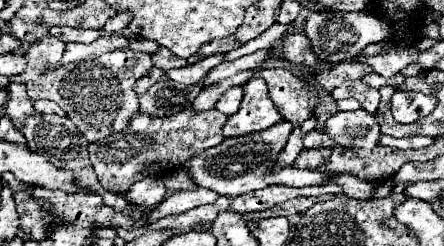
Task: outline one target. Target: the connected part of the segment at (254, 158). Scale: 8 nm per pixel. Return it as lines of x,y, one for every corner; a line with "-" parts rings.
280,120
278,124
270,126
268,130
262,130
262,132
256,132
256,134
224,138
216,148
208,148
206,152
198,154
196,158
192,158
182,168
186,168
190,172
192,180
198,186
214,190
220,196
228,196
228,198
242,196
242,194
248,194
248,192
258,190
258,188
266,188
270,184
284,184
284,186
304,188
304,186
324,186
328,182
334,182
334,184
338,184
342,188
342,196
356,198
356,200
372,200
372,196
376,192
376,184
370,182
370,180
362,180
362,178
358,178
354,174
348,174
348,172
328,176
328,174
324,174
320,170
298,170
298,168
288,166
278,174
270,174
270,168
276,162
276,156
286,146
292,128
294,128
292,122

